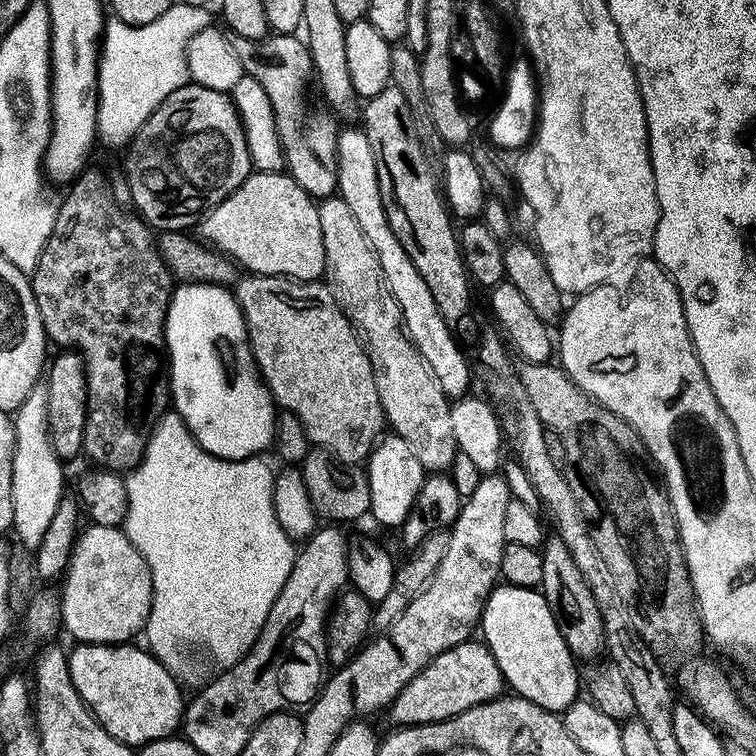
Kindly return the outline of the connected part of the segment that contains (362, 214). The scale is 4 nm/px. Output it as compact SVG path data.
M359 127L343 129L340 132L335 165L338 167L339 195L344 197L346 206L350 206L354 218L358 218L358 226L362 226L366 238L370 238L378 254L384 280L398 302L400 315L404 317L404 326L408 335L412 337L412 342L422 354L422 358L426 358L430 370L434 370L434 378L445 395L449 398L463 397L469 391L467 390L468 366L464 362L459 346L456 345L455 338L457 337L442 318L430 294L430 286L422 282L422 274L418 274L402 242L398 242L394 230L390 230L390 222L386 218L382 202L382 173L378 157L368 136Z

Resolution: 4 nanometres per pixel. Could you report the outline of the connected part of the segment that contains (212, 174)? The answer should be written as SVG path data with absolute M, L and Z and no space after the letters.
M185 82L178 90L174 90L163 102L150 114L150 118L139 130L131 137L132 145L128 148L128 157L124 160L124 168L128 171L126 187L131 195L133 205L147 217L152 216L196 216L207 213L209 210L221 204L227 196L237 192L242 186L242 182L247 176L251 176L254 169L252 167L252 155L248 149L248 139L244 133L244 124L240 121L240 111L236 109L236 104L228 92L219 92L208 86L200 85L195 82Z

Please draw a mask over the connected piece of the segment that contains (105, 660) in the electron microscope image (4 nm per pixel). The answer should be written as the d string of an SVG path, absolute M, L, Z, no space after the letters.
M121 642L115 646L77 643L76 649L67 653L68 672L72 675L72 684L76 692L88 705L88 711L96 717L97 722L111 736L118 738L124 744L139 746L173 735L181 727L186 696L180 693L180 688L172 677L175 675L165 668L150 651L143 647L142 649L131 648L132 646L128 642Z

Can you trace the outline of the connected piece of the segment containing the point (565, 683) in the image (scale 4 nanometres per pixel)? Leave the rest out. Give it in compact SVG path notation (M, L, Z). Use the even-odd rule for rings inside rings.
M501 583L493 587L482 604L482 611L478 616L478 628L484 631L483 643L494 654L500 672L504 676L505 685L515 695L524 700L534 702L545 708L547 712L564 714L578 699L582 692L582 676L576 673L572 651L566 646L564 635L560 633L560 626L556 622L556 615L544 601L539 591L531 588L518 588L510 583Z

